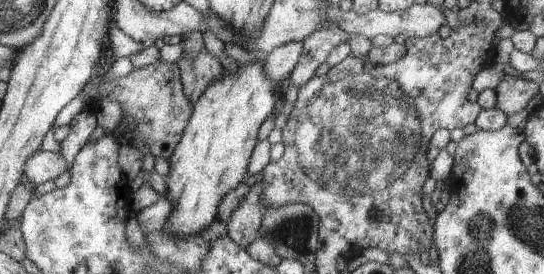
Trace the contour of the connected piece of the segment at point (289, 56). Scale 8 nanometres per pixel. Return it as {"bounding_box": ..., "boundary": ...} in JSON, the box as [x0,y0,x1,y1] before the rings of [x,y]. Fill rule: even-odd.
{"bounding_box":[264,43,302,83],"boundary":[[[285,43],[277,49],[268,53],[264,61],[267,77],[279,83],[283,77],[287,77],[295,66],[298,65],[299,58],[302,57],[302,43]]]}

